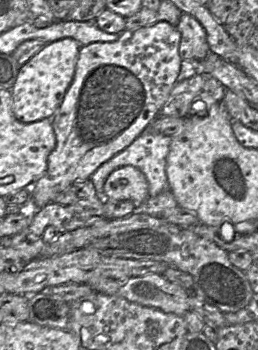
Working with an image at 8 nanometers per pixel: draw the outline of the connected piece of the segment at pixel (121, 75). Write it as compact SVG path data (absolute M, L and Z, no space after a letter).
M159 21L152 26L124 30L113 42L94 42L81 47L73 81L60 107L51 117L56 146L48 157L45 174L30 188L31 207L44 207L76 181L89 179L103 163L127 148L159 116L160 109L177 83L182 62L180 40L181 33L176 26Z

